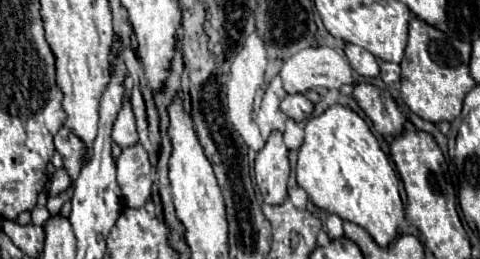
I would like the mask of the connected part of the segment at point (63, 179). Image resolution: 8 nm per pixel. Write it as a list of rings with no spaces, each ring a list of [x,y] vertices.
[[[57,169],[55,175],[53,175],[53,181],[51,181],[51,185],[49,185],[49,195],[55,197],[55,195],[67,191],[69,187],[71,187],[71,177],[69,177],[69,173],[67,173],[65,169]]]

